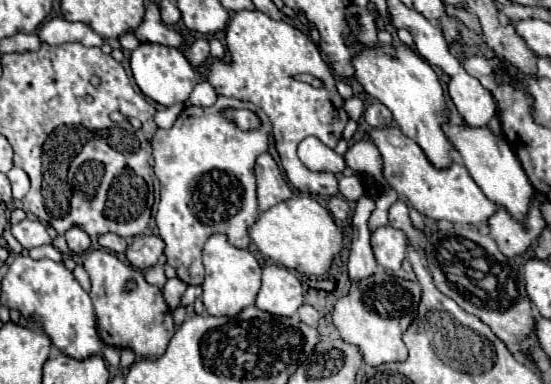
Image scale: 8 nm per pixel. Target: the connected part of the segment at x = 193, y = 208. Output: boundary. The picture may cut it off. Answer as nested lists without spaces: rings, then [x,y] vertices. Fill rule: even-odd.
[[[218,96],[208,108],[188,106],[180,112],[172,128],[156,130],[152,158],[154,174],[162,188],[156,224],[160,238],[166,242],[166,260],[182,282],[202,284],[202,246],[208,236],[222,232],[236,248],[250,244],[250,228],[260,216],[254,162],[268,150],[270,132],[272,122],[260,106],[226,96]],[[222,108],[248,108],[260,116],[262,126],[254,132],[242,132],[220,116]]]

